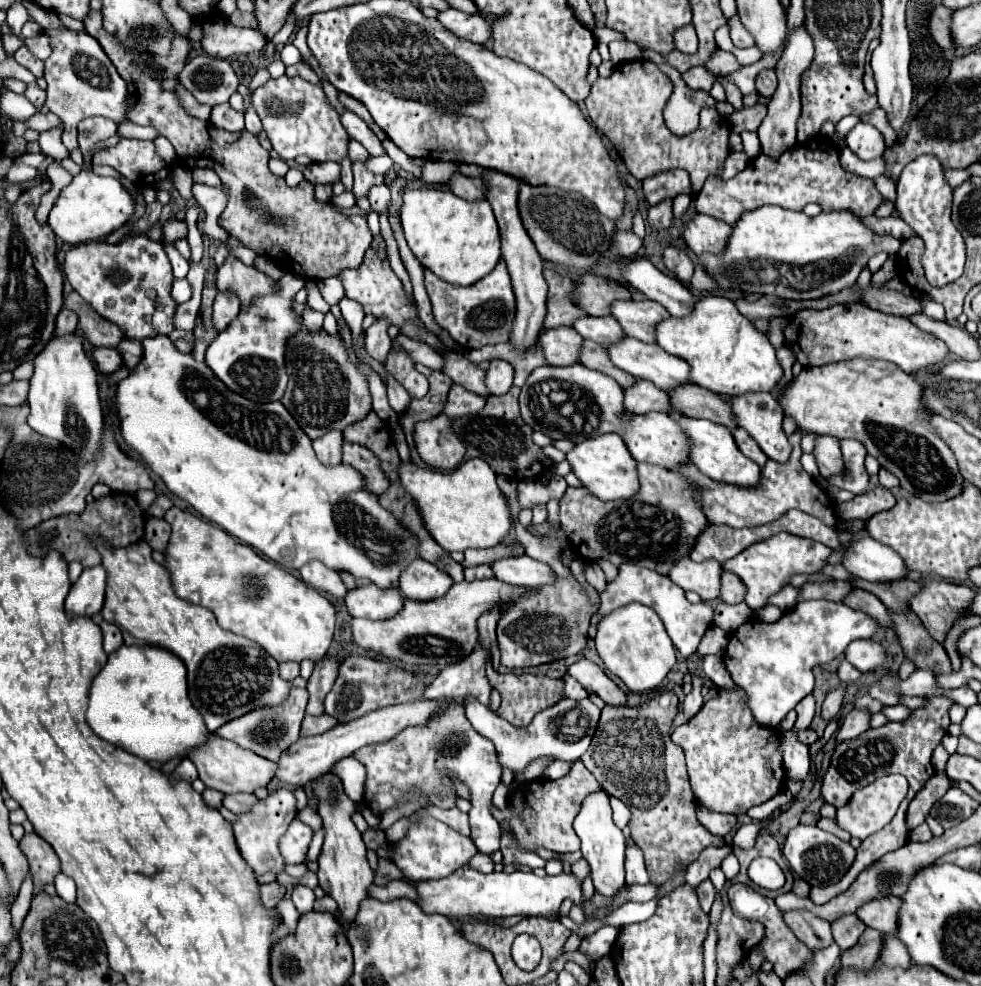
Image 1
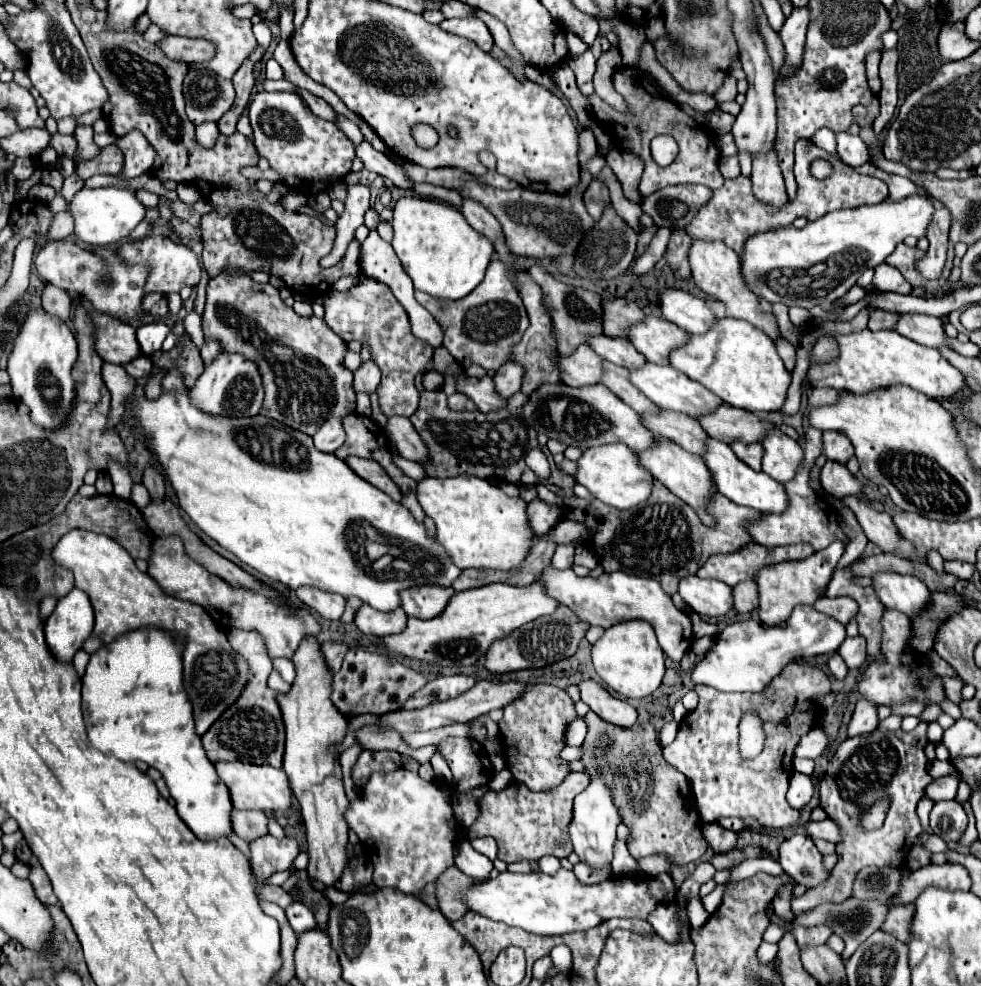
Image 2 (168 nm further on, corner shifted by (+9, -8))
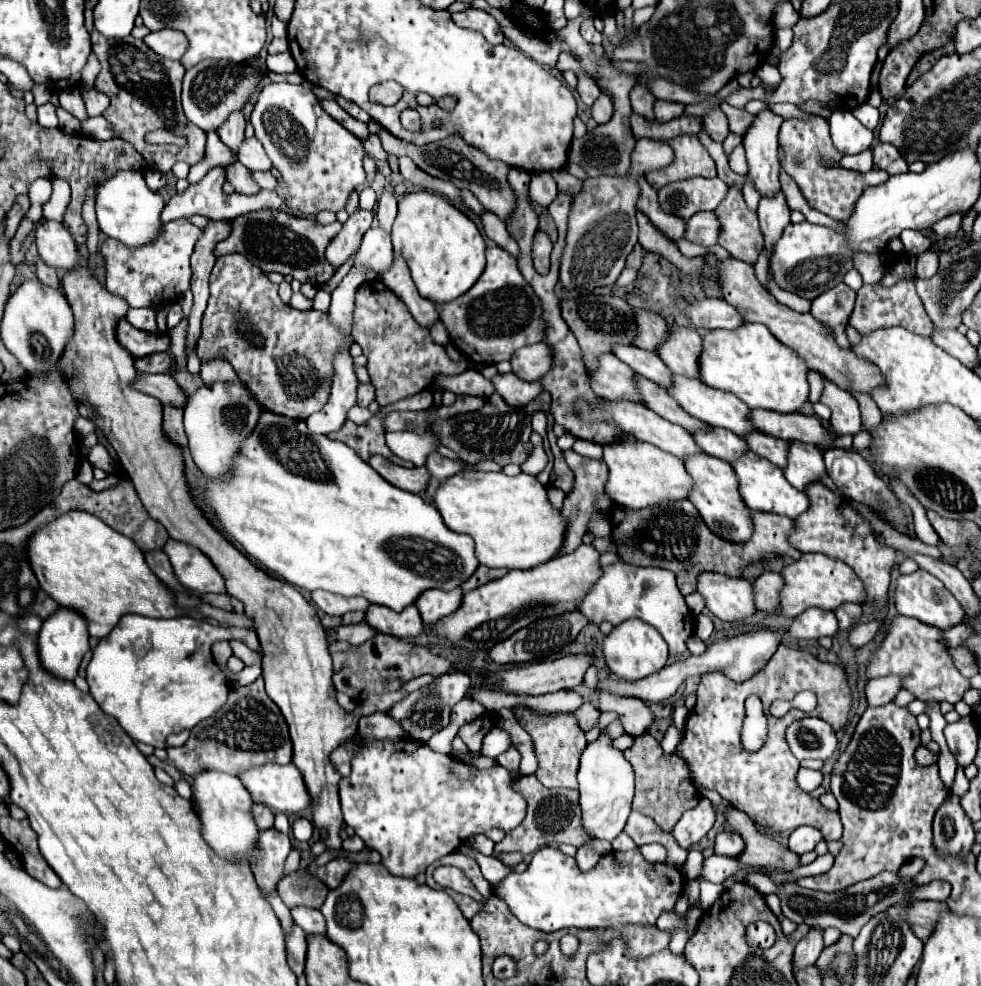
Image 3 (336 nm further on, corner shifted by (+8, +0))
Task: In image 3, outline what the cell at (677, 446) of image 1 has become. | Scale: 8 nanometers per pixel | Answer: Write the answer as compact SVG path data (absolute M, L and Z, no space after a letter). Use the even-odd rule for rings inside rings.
M698 454L690 460L684 460L684 464L686 464L686 470L690 472L690 476L694 478L690 502L696 506L696 510L700 512L706 526L718 538L728 540L732 544L748 542L754 532L754 524L752 524L750 508L746 506L746 502L742 500L742 496L738 492L738 476L736 476L734 468L728 462L708 456L708 454Z

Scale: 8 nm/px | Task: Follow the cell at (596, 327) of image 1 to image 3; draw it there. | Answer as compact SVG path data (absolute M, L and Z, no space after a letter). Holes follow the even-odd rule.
M614 346L612 352L622 362L626 362L636 374L660 384L662 388L670 388L670 384L674 382L674 374L654 352L646 352L636 346Z

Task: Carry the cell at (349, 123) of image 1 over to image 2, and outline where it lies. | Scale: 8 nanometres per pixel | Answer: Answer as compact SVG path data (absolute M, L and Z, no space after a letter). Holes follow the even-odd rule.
M363 140L361 144L355 146L355 154L361 158L365 170L375 172L375 174L379 174L383 178L389 178L399 188L409 188L411 182L405 176L401 176L401 170L385 154L377 152L367 140Z

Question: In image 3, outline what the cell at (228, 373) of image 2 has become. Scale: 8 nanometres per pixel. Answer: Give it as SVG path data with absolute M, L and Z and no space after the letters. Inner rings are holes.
M212 384L200 388L188 398L184 408L184 428L188 434L188 446L196 466L212 480L226 480L240 452L242 440L246 440L258 424L258 404L242 384Z

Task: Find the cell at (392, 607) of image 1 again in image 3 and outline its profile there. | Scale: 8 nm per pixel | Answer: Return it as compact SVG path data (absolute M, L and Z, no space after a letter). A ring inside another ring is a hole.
M372 604L366 612L366 622L378 632L392 634L398 638L416 638L424 634L424 622L416 606L410 606L398 614L386 606Z

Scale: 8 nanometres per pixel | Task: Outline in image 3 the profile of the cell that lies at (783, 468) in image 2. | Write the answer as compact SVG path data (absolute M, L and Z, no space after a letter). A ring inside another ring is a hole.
M804 442L790 444L788 468L784 470L784 476L796 490L804 492L810 484L820 482L824 474L826 474L826 466L824 466L822 450L818 450L814 444L804 444Z

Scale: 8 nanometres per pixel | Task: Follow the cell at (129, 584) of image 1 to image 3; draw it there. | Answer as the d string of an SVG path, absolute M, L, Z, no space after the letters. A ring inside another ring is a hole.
M74 510L58 516L56 520L44 524L42 528L36 528L34 536L26 542L26 554L28 554L28 564L38 578L40 588L58 602L62 608L72 608L78 614L84 616L88 624L90 636L104 638L112 632L112 628L118 624L122 614L142 614L150 618L170 618L170 614L190 614L198 620L202 616L194 610L182 610L176 606L176 600L172 594L162 586L162 582L152 574L148 568L142 550L126 536L120 532L114 532L108 524L98 520L96 516L90 516L90 512Z

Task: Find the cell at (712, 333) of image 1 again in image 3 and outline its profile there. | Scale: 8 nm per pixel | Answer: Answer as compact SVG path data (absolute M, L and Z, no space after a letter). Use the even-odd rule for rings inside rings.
M742 324L736 330L712 330L704 338L700 356L702 382L740 398L750 410L764 408L780 414L800 412L808 402L808 366L786 344L774 338L764 324Z

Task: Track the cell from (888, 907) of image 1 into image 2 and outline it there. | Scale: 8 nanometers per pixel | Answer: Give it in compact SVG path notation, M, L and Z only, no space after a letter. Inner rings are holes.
M913 904L891 906L889 912L887 912L887 918L885 918L885 922L881 924L879 930L895 936L901 942L905 942L907 940L907 930L909 930L911 916L913 916Z

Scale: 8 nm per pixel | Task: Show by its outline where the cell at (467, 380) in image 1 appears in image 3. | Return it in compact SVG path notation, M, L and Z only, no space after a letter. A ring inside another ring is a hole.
M498 374L492 378L496 392L510 404L510 406L526 406L530 404L540 392L542 384L540 382L526 382L520 380L516 374Z

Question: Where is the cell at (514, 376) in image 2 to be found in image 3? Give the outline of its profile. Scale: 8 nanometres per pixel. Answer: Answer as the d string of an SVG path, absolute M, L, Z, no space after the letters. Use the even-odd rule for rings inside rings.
M544 342L524 346L512 356L512 372L522 380L538 380L552 368L552 350Z

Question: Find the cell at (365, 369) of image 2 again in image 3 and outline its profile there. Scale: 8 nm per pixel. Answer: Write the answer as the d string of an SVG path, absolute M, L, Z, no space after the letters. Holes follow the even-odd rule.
M360 386L358 388L358 406L366 408L374 400L374 386Z

